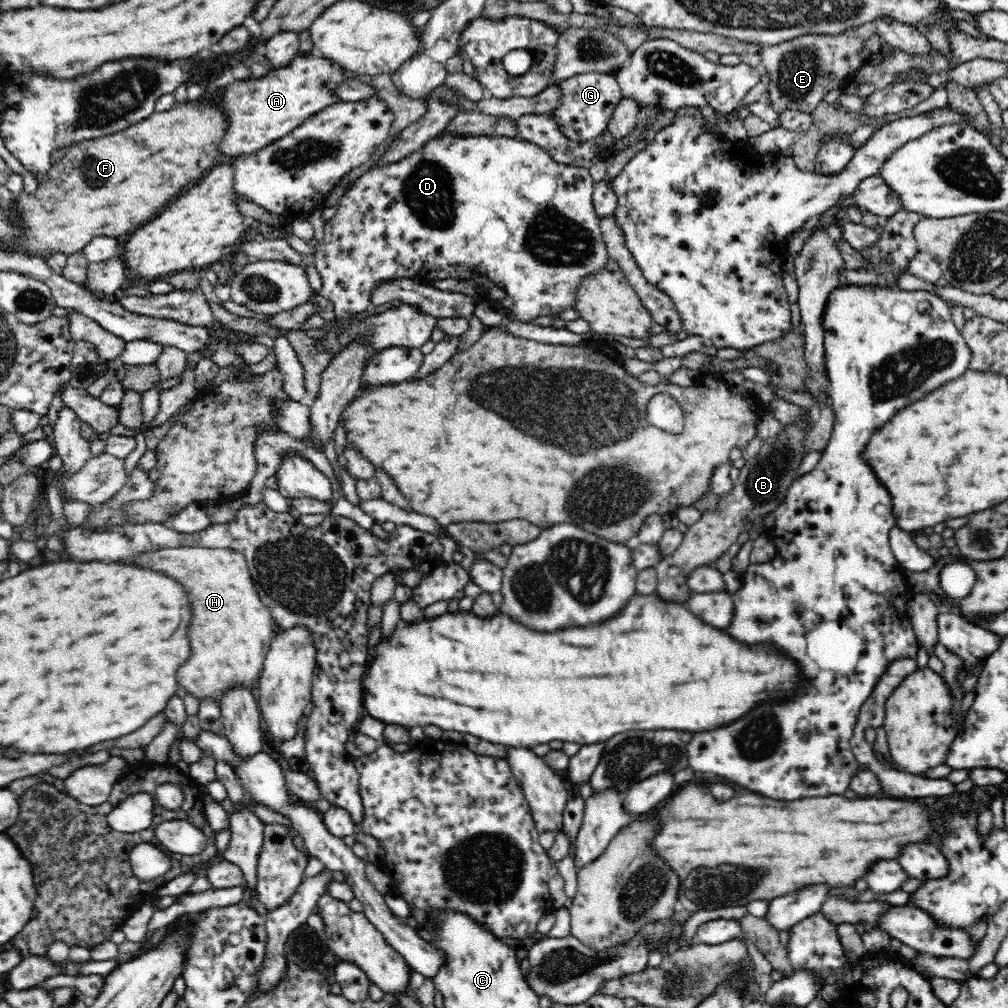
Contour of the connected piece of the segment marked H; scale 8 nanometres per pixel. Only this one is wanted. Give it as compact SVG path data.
M180 547L144 553L136 562L176 578L190 596L194 614L188 630L192 658L176 672L179 686L199 703L211 700L217 706L226 691L236 687L253 690L278 628L257 593L245 556L232 549Z

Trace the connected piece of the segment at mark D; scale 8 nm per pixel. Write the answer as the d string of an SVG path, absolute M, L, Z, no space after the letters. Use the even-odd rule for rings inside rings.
M492 135L434 137L418 152L402 157L394 164L374 167L350 185L337 206L337 212L325 221L322 244L317 246L314 255L311 256L324 283L322 290L319 291L320 295L334 303L336 317L344 317L366 311L370 304L370 292L380 282L400 278L423 282L454 279L457 282L474 283L481 291L478 303L493 305L501 315L516 318L523 323L530 323L538 317L560 315L574 308L582 282L594 274L604 272L609 264L610 258L600 228L602 218L596 214L593 205L594 184L589 169L560 164L547 150L532 142Z

